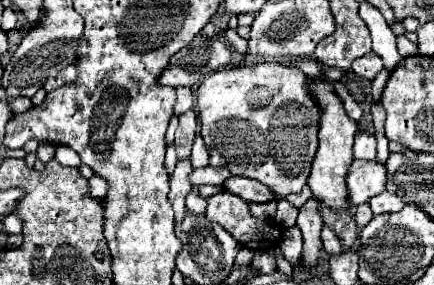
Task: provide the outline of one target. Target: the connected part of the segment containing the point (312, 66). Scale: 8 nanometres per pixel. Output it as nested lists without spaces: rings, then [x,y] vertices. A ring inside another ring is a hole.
[[[296,57],[296,65],[314,79],[312,85],[312,95],[314,99],[320,103],[322,109],[322,117],[320,117],[320,131],[318,131],[318,153],[314,157],[312,163],[312,173],[308,177],[308,187],[312,191],[312,197],[316,197],[318,201],[322,201],[324,205],[328,205],[334,213],[352,213],[354,205],[348,199],[348,187],[346,187],[346,175],[348,175],[348,167],[352,165],[352,143],[354,143],[354,135],[358,131],[356,121],[352,121],[346,111],[344,105],[340,101],[340,97],[334,93],[334,87],[330,81],[322,79],[322,67],[306,57]]]

